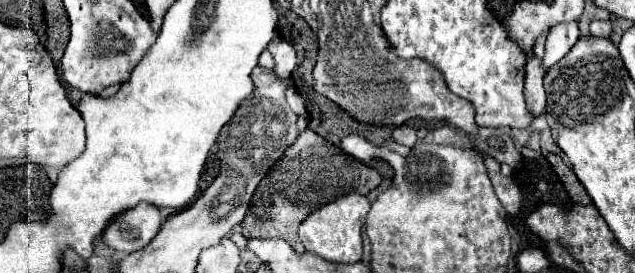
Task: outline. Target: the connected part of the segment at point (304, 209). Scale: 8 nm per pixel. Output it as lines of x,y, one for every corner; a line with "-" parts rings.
305,130
295,140
295,144
287,148
283,160
279,160
279,164
273,164
271,172
267,172
267,176
259,182
255,196
251,198
251,208
247,210
247,216
241,224
243,236
281,238
287,240
291,248
295,248
295,252
303,252
305,248
297,238
297,228
311,212
351,192
369,194
379,184
381,184
379,172
351,158
339,146
331,144
313,130

